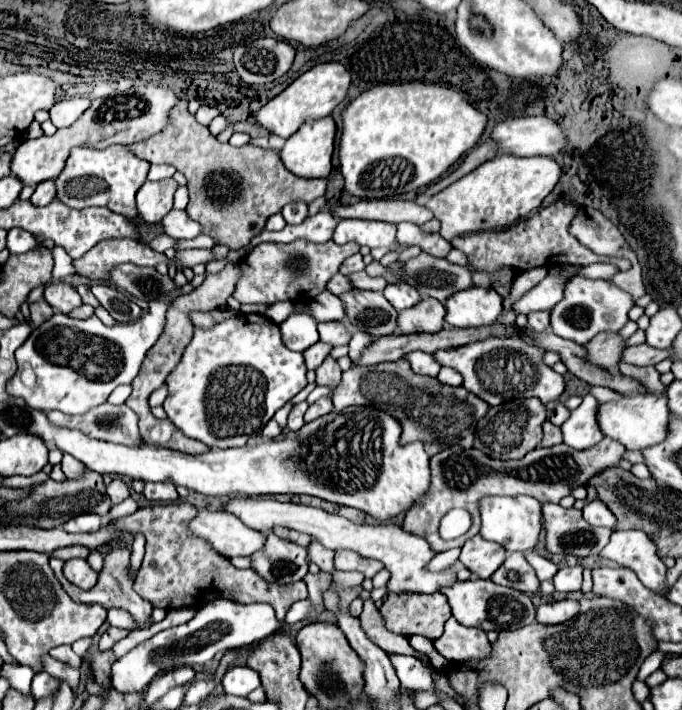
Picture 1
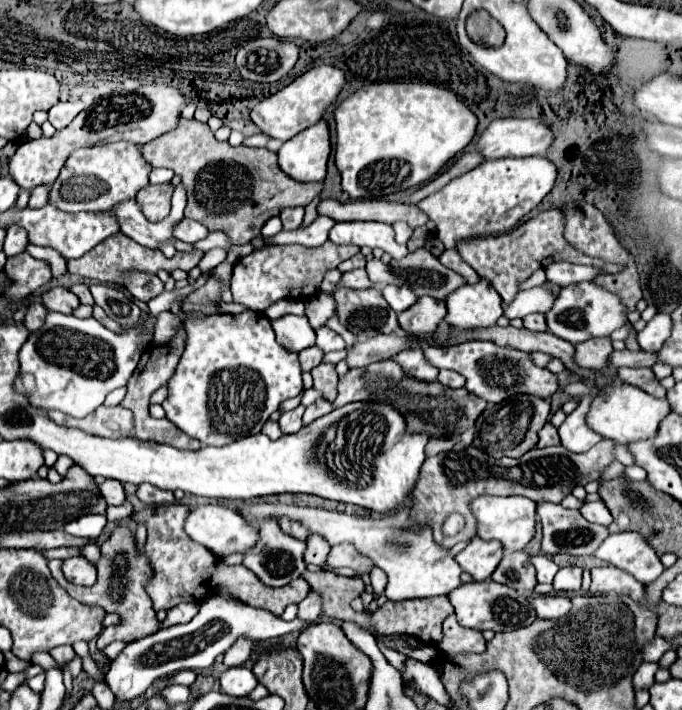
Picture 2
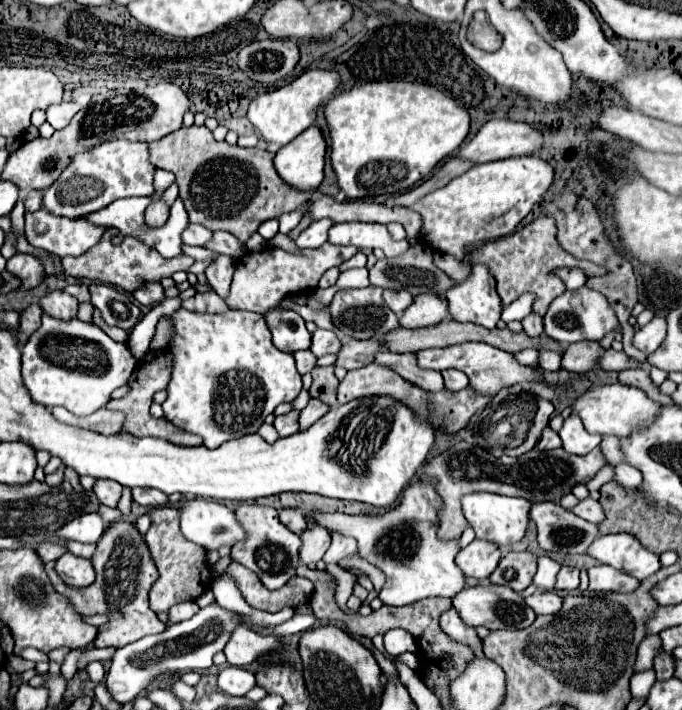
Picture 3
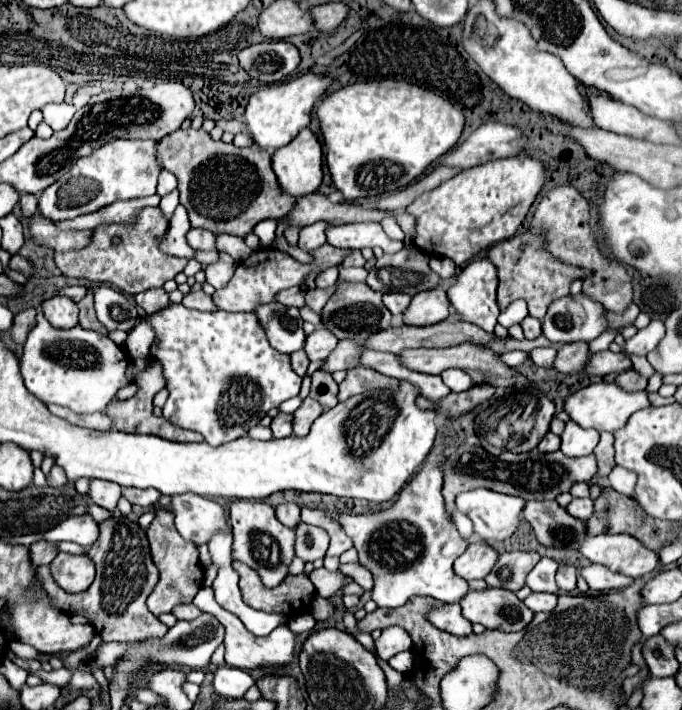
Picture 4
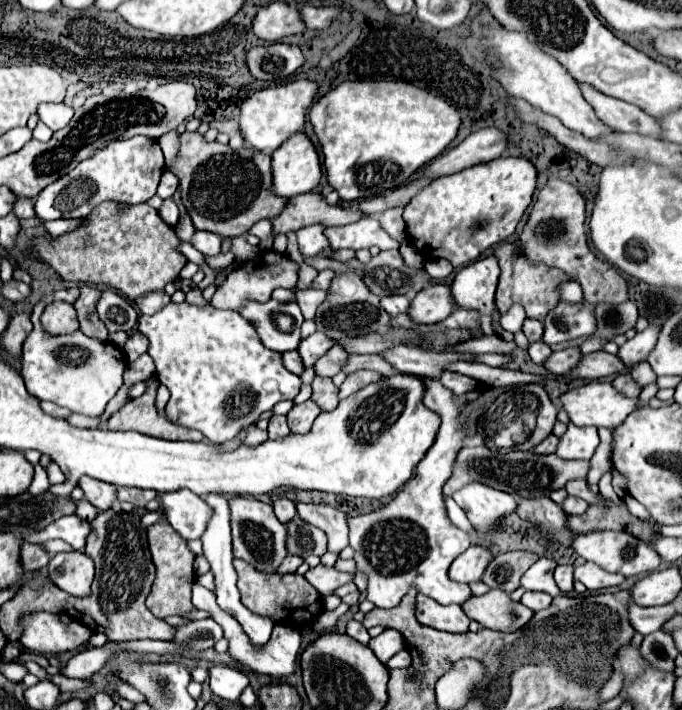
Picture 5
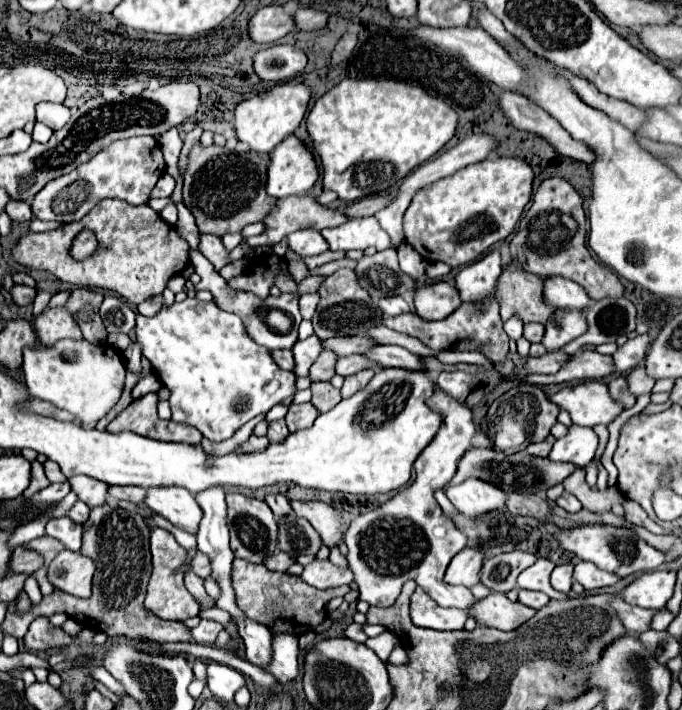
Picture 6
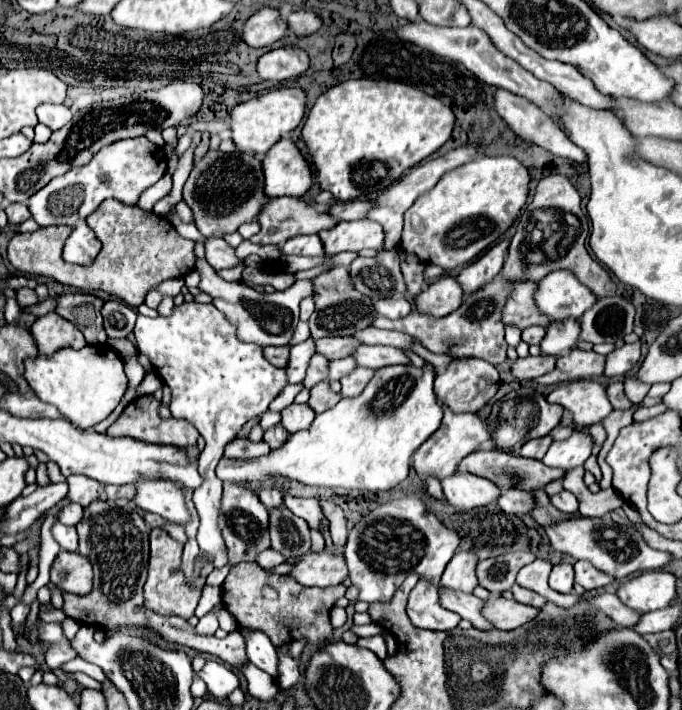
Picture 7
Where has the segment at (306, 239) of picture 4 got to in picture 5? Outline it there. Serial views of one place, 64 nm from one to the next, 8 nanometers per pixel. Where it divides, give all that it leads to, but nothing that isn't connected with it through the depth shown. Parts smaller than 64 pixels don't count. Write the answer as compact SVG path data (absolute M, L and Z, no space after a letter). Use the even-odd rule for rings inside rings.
M318 224L312 228L300 228L298 246L304 256L320 254L320 250L324 250L328 246L328 240L324 236L324 228L320 228Z

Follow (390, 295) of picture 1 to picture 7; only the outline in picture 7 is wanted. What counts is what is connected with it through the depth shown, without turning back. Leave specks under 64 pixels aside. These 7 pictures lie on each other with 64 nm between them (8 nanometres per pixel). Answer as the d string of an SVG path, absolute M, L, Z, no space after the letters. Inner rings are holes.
M384 298L384 300L378 300L374 306L376 306L378 314L392 318L392 320L406 316L412 310L412 306L406 298Z

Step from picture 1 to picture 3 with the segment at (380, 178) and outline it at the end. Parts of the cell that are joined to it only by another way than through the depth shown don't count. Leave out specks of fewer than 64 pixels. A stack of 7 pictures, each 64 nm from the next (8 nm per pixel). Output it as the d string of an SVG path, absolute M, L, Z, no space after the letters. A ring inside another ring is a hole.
M368 82L326 104L332 138L332 168L350 200L398 194L430 176L470 132L470 114L434 86L418 82Z

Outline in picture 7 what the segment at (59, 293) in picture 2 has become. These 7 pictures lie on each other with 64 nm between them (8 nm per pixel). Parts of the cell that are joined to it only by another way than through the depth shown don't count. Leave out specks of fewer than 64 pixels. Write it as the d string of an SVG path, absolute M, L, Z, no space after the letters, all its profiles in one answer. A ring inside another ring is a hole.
M48 312L46 316L36 318L30 332L32 332L32 336L38 344L38 352L42 356L50 356L64 346L72 346L72 348L86 346L82 332L72 322L58 316L56 312Z

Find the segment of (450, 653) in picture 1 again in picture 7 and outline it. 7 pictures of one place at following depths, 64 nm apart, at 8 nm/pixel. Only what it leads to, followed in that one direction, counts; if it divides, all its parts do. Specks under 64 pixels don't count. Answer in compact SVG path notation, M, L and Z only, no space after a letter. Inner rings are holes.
M420 580L410 592L408 616L416 628L426 630L454 630L462 620L456 612L450 612L440 606L438 592L426 580Z

